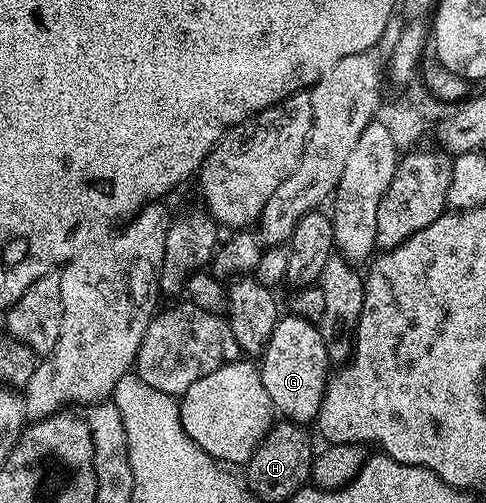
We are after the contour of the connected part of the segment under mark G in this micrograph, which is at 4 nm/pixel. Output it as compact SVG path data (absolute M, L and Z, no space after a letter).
M295 316L281 317L270 336L270 344L266 344L259 359L258 369L262 384L266 384L266 392L270 392L272 409L281 419L301 424L315 423L330 377L326 344L322 344L320 327L315 321Z

